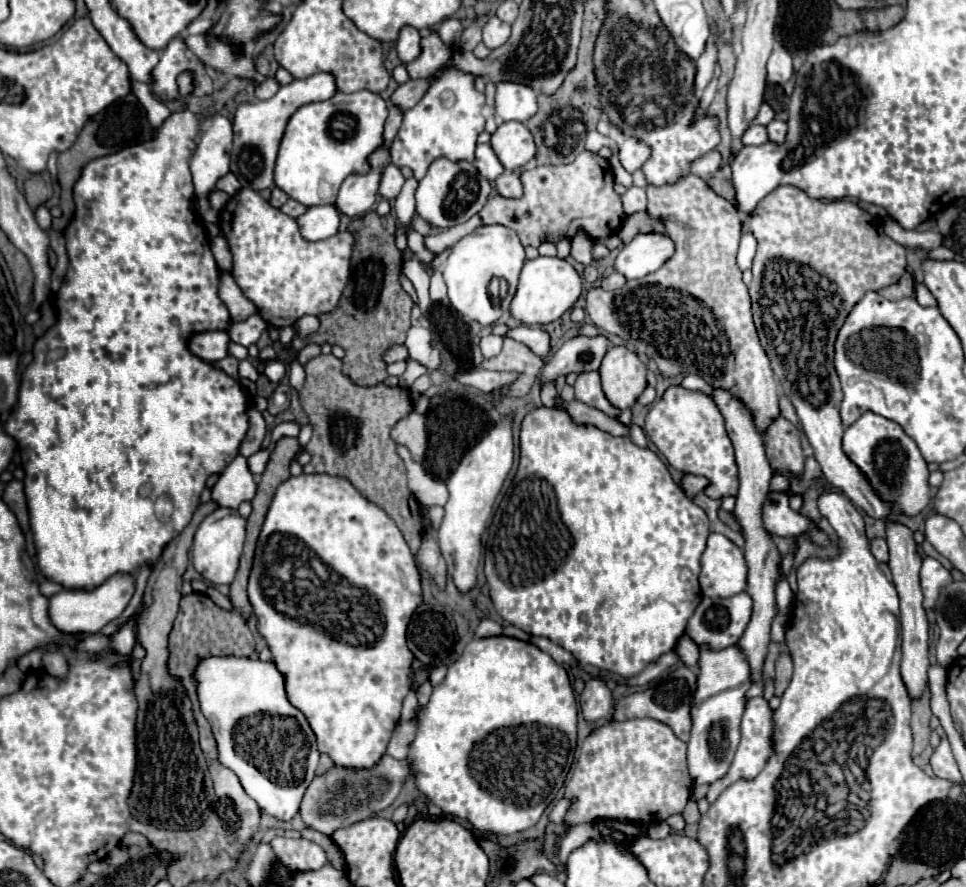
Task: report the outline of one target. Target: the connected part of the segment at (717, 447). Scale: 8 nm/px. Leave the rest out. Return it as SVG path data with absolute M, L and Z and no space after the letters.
M670 387L664 397L652 405L646 415L646 435L678 471L702 475L710 481L706 495L720 499L738 493L738 467L734 461L732 441L728 439L722 413L714 411L714 401L702 393L684 387Z

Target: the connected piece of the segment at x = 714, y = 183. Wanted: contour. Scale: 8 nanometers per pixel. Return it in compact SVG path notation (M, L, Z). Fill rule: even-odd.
M711 178L707 183L715 193L718 193L718 195L728 199L729 201L732 201L734 204L736 203L735 189L730 181L720 181L719 179Z

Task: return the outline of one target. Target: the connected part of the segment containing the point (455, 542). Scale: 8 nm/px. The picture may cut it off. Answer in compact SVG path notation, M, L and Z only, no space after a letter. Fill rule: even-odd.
M502 415L500 421L492 425L488 437L482 437L460 461L458 469L448 479L448 501L444 505L444 519L438 529L438 545L442 557L448 565L448 575L452 575L460 591L470 591L476 583L476 569L480 561L480 543L486 529L486 521L492 513L496 495L502 489L506 475L514 463L514 435L512 435L514 415Z

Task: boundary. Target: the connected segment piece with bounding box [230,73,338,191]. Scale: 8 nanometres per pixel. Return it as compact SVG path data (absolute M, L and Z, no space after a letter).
M316 73L306 79L294 79L288 85L282 85L272 99L240 103L234 119L234 145L230 153L230 171L238 177L242 187L250 187L254 191L268 189L274 185L274 163L278 155L278 145L284 135L288 119L308 103L326 101L336 93L336 81L332 73Z

